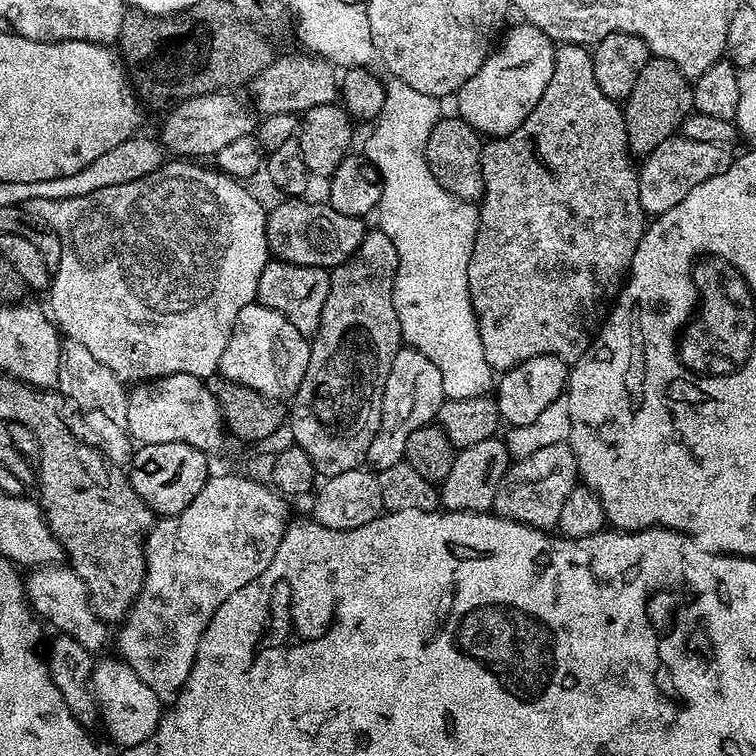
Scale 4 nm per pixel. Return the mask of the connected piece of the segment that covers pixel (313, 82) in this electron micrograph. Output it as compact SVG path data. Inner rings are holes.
M303 54L304 56L277 55L250 82L252 88L251 103L261 117L294 112L303 114L314 106L335 104L338 100L338 72L322 56Z

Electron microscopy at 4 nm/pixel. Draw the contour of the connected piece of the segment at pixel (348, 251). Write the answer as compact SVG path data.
M289 197L282 200L272 212L267 213L268 225L266 226L266 238L268 239L268 251L271 255L282 261L288 261L292 265L318 266L319 268L333 269L352 256L354 250L361 245L362 238L368 231L365 221L361 217L340 214L331 205L308 203L299 197Z

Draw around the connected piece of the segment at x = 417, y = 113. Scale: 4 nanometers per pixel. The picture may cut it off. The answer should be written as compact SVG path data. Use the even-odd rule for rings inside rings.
M395 78L385 79L384 89L386 102L382 102L382 110L371 125L372 133L369 134L362 152L380 171L380 181L384 184L378 209L379 231L384 232L386 238L394 242L394 250L398 250L398 270L392 297L400 323L400 335L407 347L426 354L426 358L430 358L430 362L438 366L438 371L442 374L442 390L447 399L489 395L494 388L494 373L482 354L482 338L478 334L478 322L468 289L468 267L476 241L480 209L473 201L459 200L442 190L434 174L430 174L424 151L430 138L430 130L434 130L434 126L442 118L441 101L430 94L422 94L422 90L414 90L414 86L406 86L406 82Z

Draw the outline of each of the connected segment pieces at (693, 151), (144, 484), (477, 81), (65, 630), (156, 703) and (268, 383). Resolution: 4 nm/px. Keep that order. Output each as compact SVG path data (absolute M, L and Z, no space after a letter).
M673 135L671 140L654 146L649 156L643 157L639 165L638 198L640 205L649 217L661 216L666 210L678 206L694 186L702 186L706 178L714 178L714 174L722 174L732 164L733 153L725 145L710 142L694 142L684 139L683 135Z
M182 442L142 444L133 451L127 477L153 513L161 517L176 516L186 510L186 506L190 506L194 498L198 498L198 490L206 486L210 475L208 460L205 452Z
M525 22L509 27L498 47L488 53L486 62L482 62L482 70L478 70L478 74L474 74L474 78L470 78L470 82L463 84L460 91L455 93L455 111L460 119L488 138L510 135L518 126L522 126L534 106L538 106L546 86L550 86L556 49L557 45L552 39L533 24Z
M45 566L31 569L27 575L26 595L32 610L41 621L49 620L57 628L57 633L74 638L74 642L78 642L93 654L100 654L99 652L110 644L109 625L92 607L92 597L89 596L82 578L78 578L78 574L73 572L71 567Z
M123 659L95 661L92 669L92 683L90 685L96 693L96 703L102 724L108 727L108 732L124 748L138 746L138 742L146 742L160 725L162 702L138 674L134 674L132 667L124 663Z
M253 302L238 313L230 342L226 342L226 351L222 353L219 375L230 382L250 386L250 390L258 390L266 398L284 402L295 397L309 362L309 337L298 334L278 310Z

